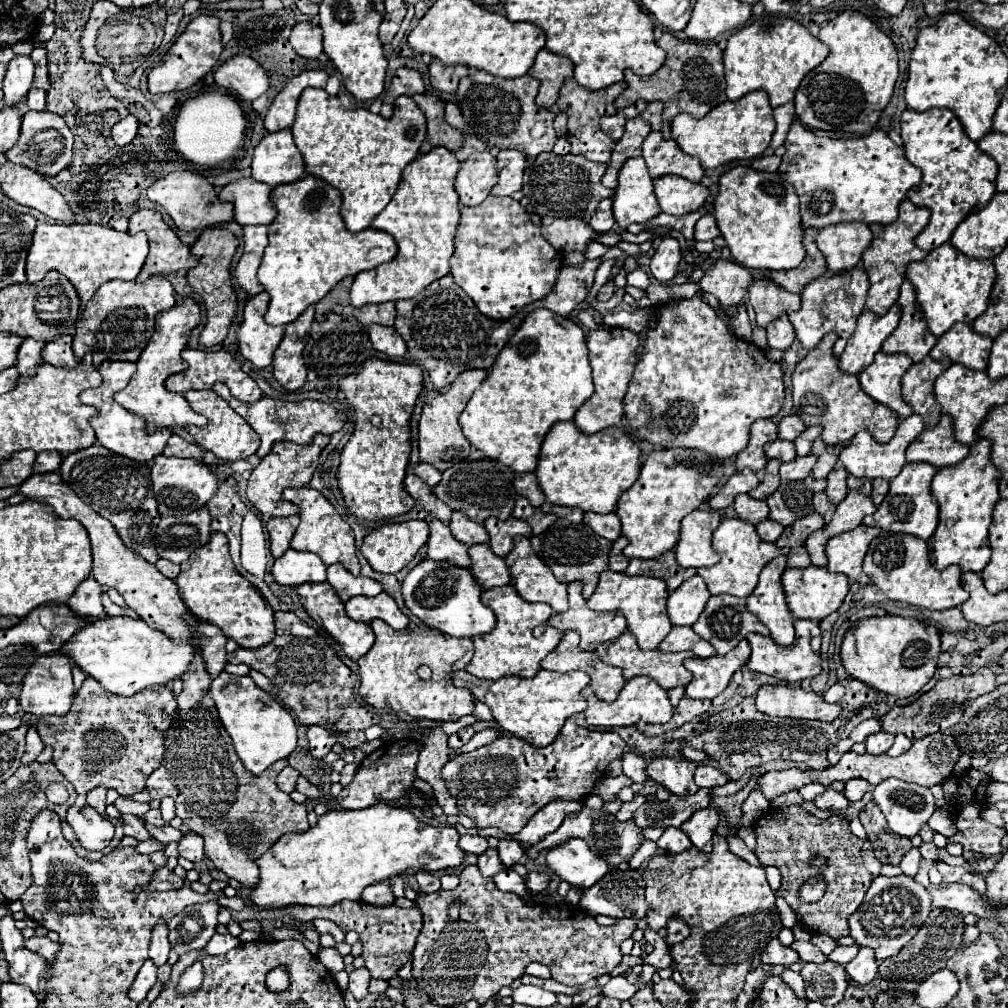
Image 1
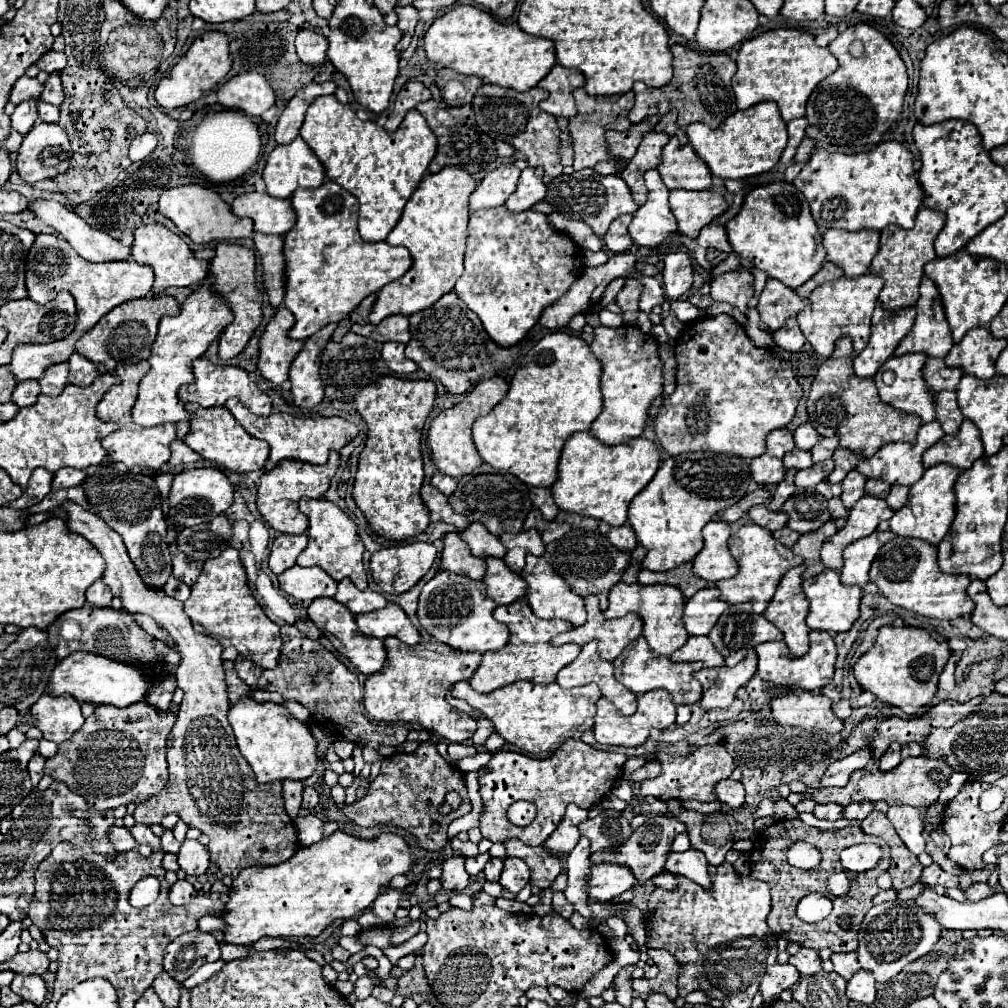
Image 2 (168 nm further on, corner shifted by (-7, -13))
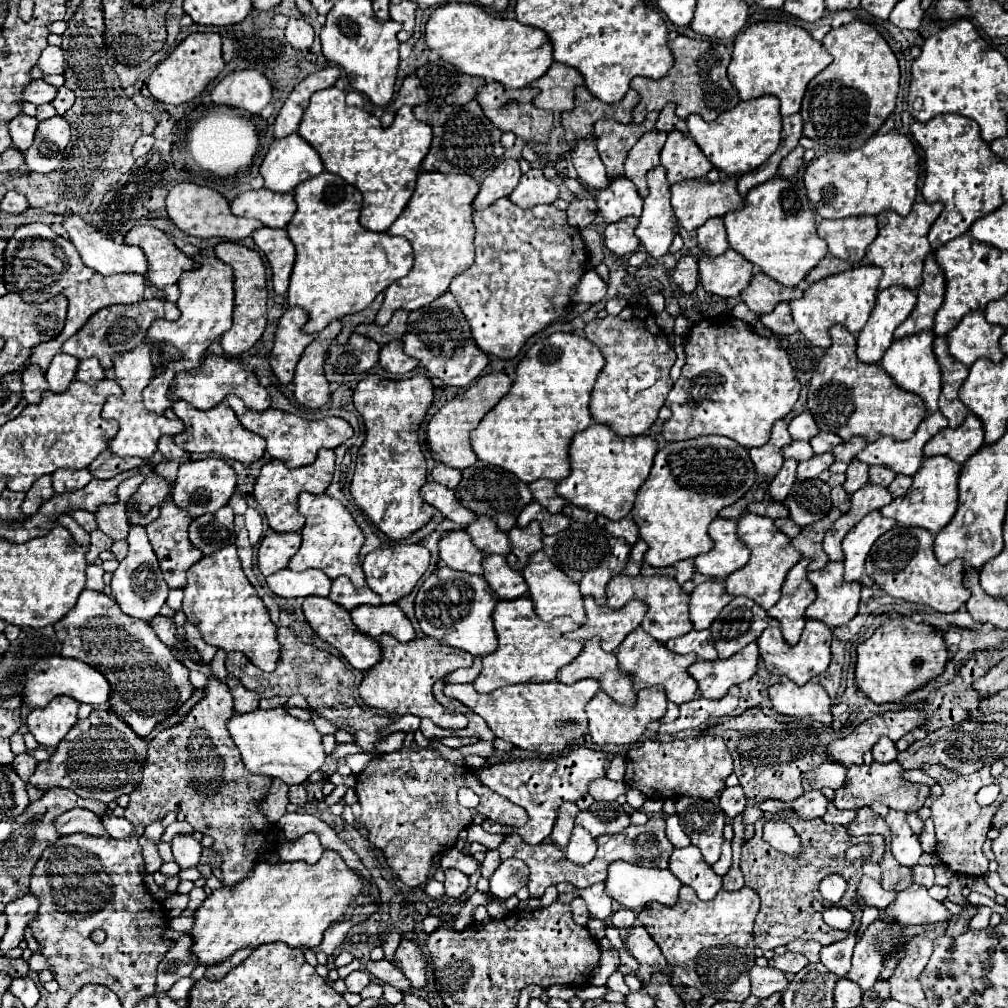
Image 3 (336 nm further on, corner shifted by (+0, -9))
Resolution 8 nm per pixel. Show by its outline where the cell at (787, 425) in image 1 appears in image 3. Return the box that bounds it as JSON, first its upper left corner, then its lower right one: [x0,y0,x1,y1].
[789,411,819,441]

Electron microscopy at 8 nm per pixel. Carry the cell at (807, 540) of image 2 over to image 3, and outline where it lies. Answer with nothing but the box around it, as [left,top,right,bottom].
[791,507,841,569]

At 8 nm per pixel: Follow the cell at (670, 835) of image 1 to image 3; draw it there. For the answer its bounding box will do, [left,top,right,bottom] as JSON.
[669,845,721,901]

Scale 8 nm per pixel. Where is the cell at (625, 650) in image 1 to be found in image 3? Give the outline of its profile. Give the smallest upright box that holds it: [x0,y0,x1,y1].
[617,627,697,705]

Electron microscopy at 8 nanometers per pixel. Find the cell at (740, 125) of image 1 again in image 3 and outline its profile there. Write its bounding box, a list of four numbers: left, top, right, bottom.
[687,95,781,177]

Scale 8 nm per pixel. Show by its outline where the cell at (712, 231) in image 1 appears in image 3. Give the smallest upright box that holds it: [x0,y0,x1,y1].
[697,217,729,257]

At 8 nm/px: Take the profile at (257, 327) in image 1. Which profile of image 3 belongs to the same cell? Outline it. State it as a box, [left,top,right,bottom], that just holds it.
[269,307,315,385]

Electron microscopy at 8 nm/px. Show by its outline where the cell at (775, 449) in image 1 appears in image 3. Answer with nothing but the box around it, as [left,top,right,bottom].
[783,441,815,461]

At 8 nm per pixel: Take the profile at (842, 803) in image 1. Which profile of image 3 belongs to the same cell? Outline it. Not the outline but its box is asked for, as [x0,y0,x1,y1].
[791,791,827,819]

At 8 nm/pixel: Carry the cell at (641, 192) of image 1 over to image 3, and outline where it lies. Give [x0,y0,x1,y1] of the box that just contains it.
[637,165,679,257]

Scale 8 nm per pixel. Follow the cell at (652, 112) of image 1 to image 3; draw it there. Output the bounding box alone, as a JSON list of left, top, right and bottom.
[657,103,679,133]

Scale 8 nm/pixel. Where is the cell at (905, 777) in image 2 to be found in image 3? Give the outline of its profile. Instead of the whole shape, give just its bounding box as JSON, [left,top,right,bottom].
[833,761,929,811]

